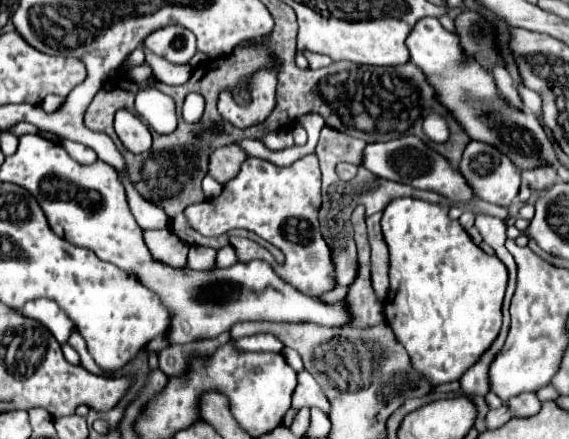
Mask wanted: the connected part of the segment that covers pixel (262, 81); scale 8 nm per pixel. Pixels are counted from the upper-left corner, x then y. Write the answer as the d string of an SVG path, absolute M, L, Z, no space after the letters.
M270 70L258 72L250 84L250 100L236 102L230 92L222 92L218 112L236 128L262 124L276 106L276 74Z

